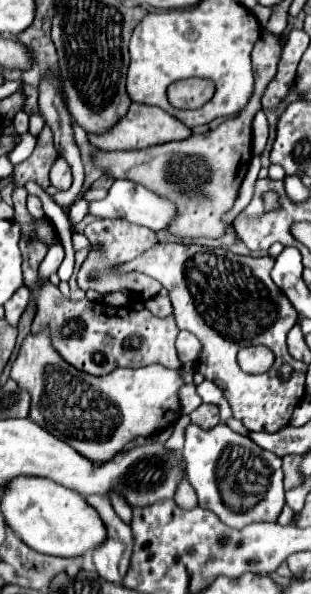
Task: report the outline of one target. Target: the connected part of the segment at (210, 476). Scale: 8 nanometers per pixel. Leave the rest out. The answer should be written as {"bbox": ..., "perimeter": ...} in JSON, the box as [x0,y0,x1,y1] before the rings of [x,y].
{"bbox":[183,423,285,527],"perimeter":[[[193,423],[185,427],[185,447],[183,447],[183,459],[185,459],[185,473],[193,489],[197,491],[199,505],[213,511],[225,525],[229,527],[245,527],[255,521],[277,521],[283,503],[285,503],[285,489],[283,489],[283,469],[281,459],[277,455],[271,455],[269,451],[263,451],[257,447],[251,439],[245,435],[239,435],[231,431],[225,423],[215,425],[213,429],[201,429]]]}

